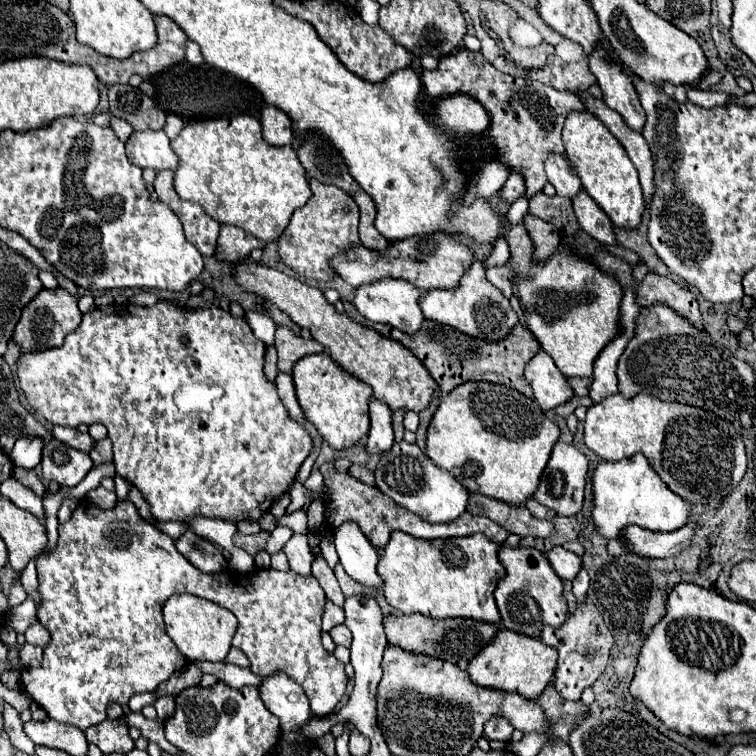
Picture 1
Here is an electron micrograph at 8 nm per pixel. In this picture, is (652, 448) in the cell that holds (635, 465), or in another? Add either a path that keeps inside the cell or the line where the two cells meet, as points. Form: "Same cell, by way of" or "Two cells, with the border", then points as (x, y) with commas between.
Two cells, with the border (601, 461), (617, 462), (634, 454), (642, 453), (648, 459), (650, 466), (658, 473), (658, 476), (666, 483), (666, 486), (690, 503)

